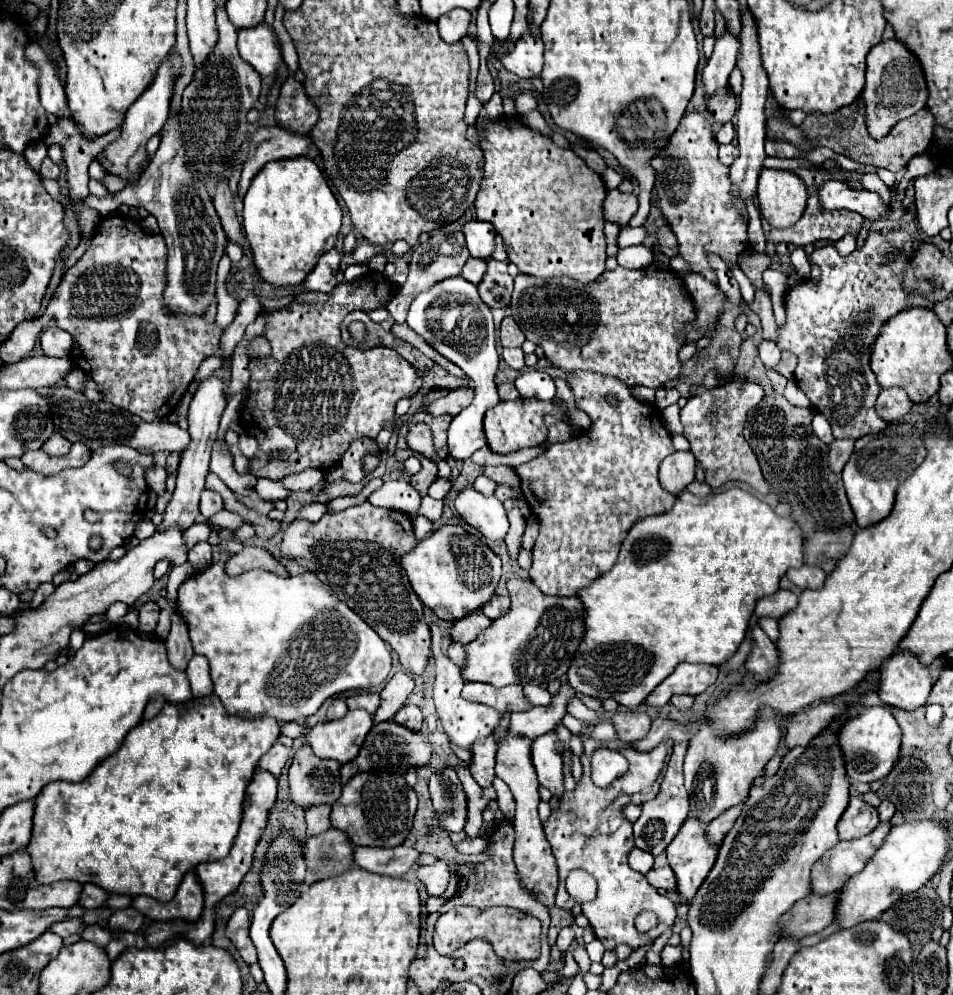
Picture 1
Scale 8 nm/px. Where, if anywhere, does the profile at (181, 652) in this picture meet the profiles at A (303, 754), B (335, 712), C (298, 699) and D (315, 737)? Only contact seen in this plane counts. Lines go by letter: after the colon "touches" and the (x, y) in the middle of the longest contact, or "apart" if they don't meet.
A: apart
B: apart
C: touches (187, 630)
D: apart

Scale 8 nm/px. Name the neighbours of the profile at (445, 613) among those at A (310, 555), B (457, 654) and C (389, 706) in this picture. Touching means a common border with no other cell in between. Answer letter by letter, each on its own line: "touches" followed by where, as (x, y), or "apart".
A: touches (408, 577)
B: apart
C: apart

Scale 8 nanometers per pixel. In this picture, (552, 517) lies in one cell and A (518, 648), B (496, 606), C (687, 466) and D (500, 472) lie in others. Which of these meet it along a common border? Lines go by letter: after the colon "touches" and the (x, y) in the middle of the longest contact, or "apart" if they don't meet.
A: touches (547, 594)
B: apart
C: touches (658, 479)
D: touches (518, 478)

